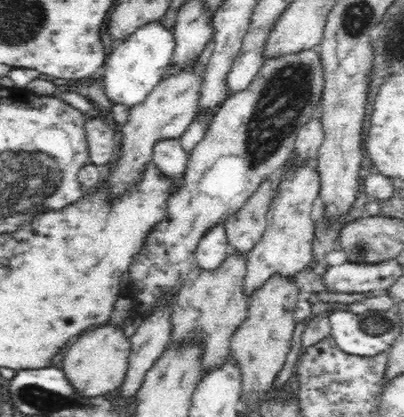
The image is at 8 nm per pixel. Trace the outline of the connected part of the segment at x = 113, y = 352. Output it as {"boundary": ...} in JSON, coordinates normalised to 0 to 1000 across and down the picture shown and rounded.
{"boundary":[[[267,765],[183,813],[178,827],[158,842],[153,892],[193,945],[213,954],[262,950],[262,942],[300,930],[317,890],[322,844],[324,811],[307,801],[302,775],[277,777]]]}

